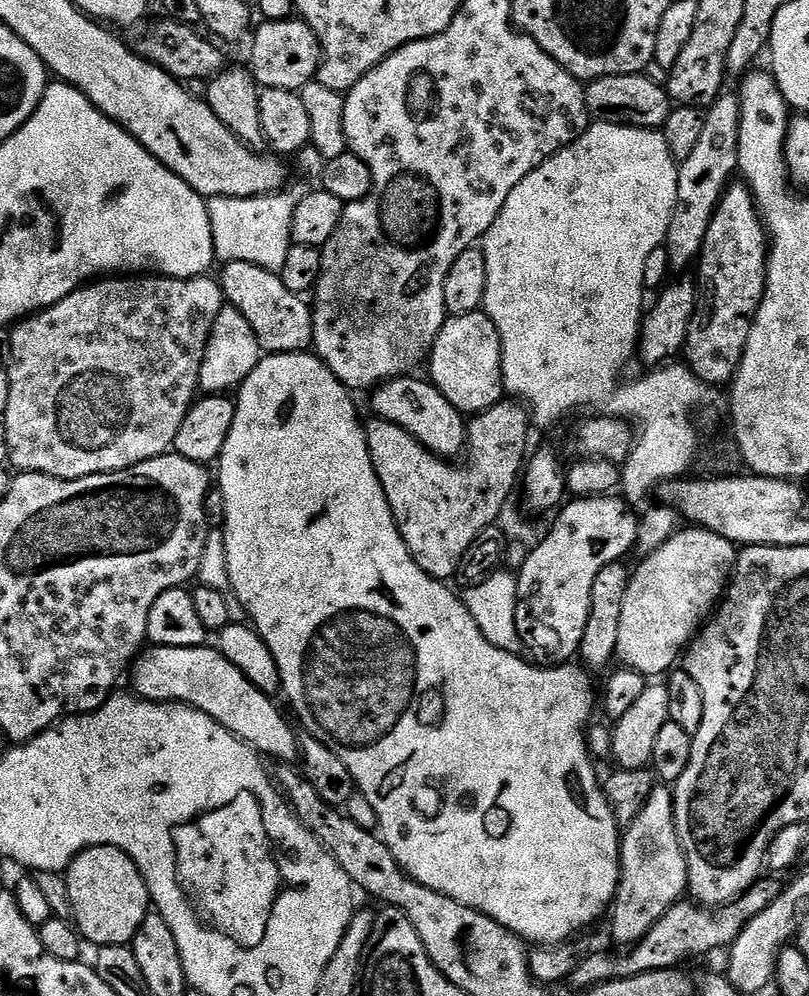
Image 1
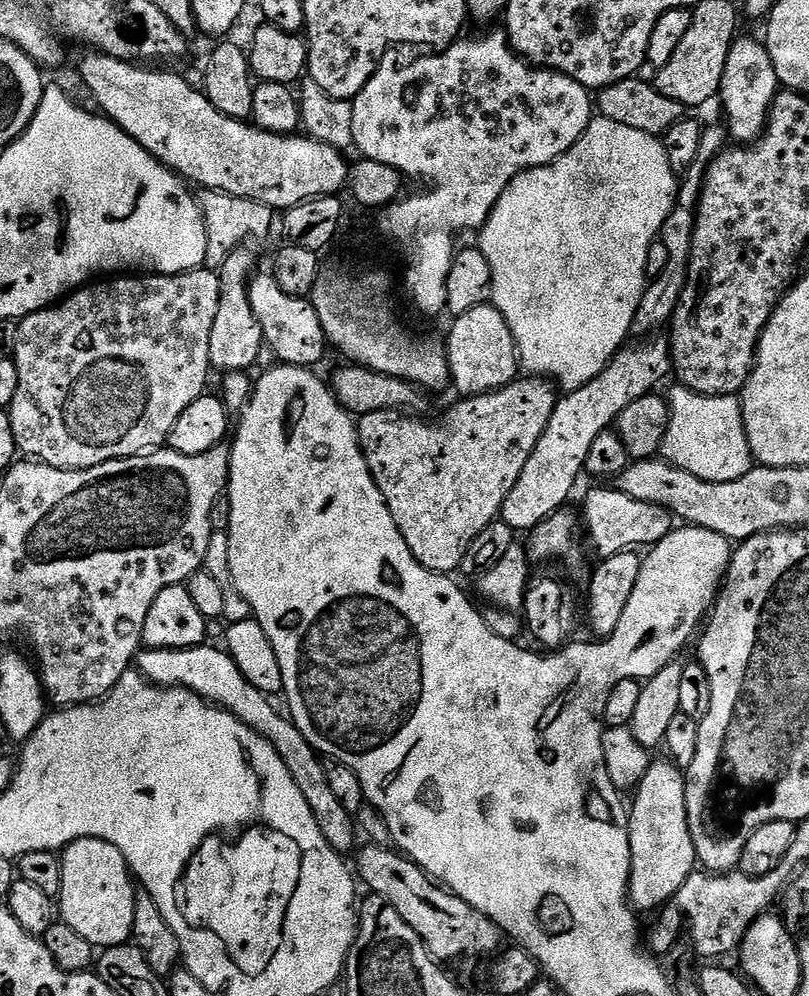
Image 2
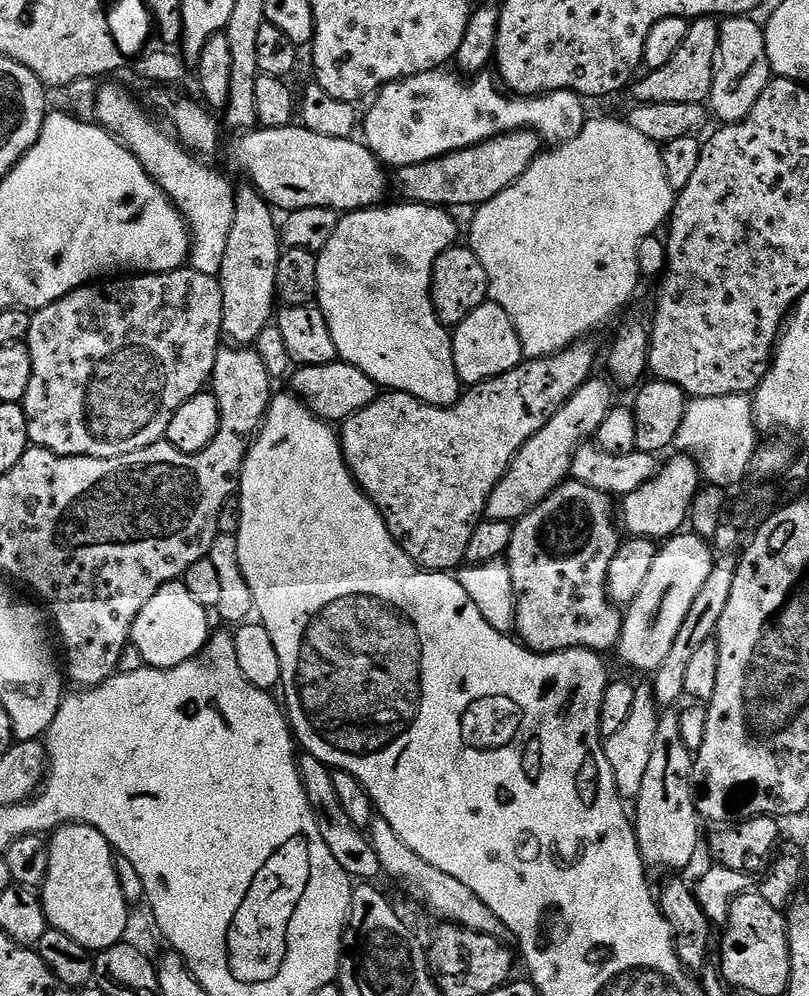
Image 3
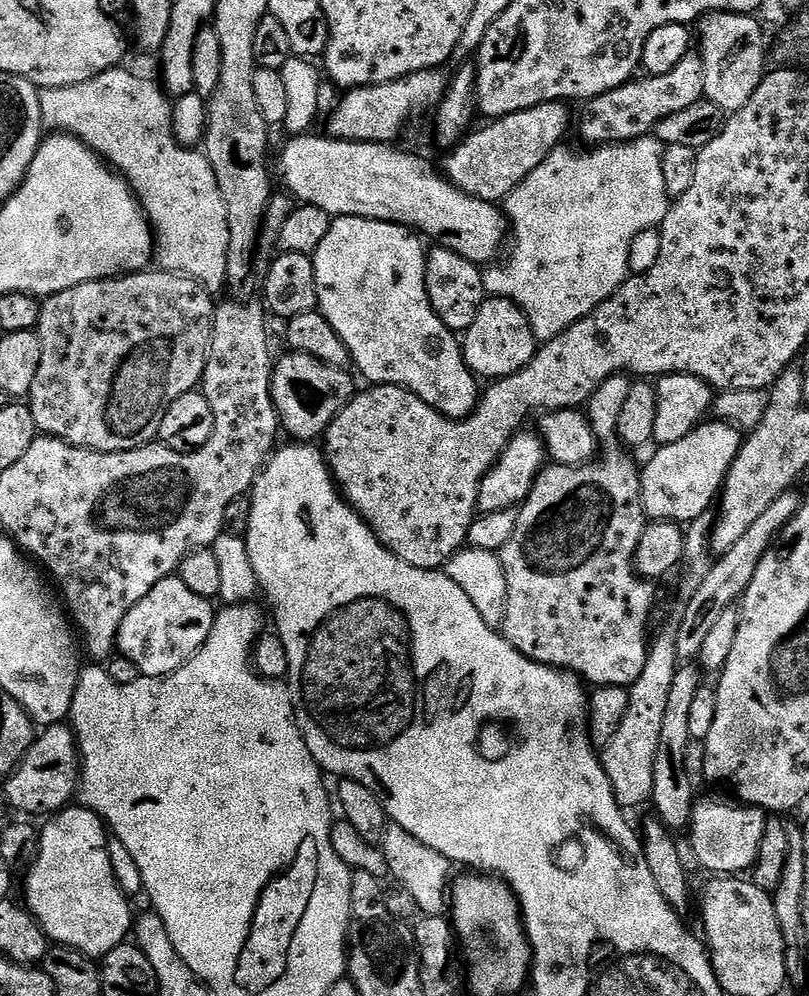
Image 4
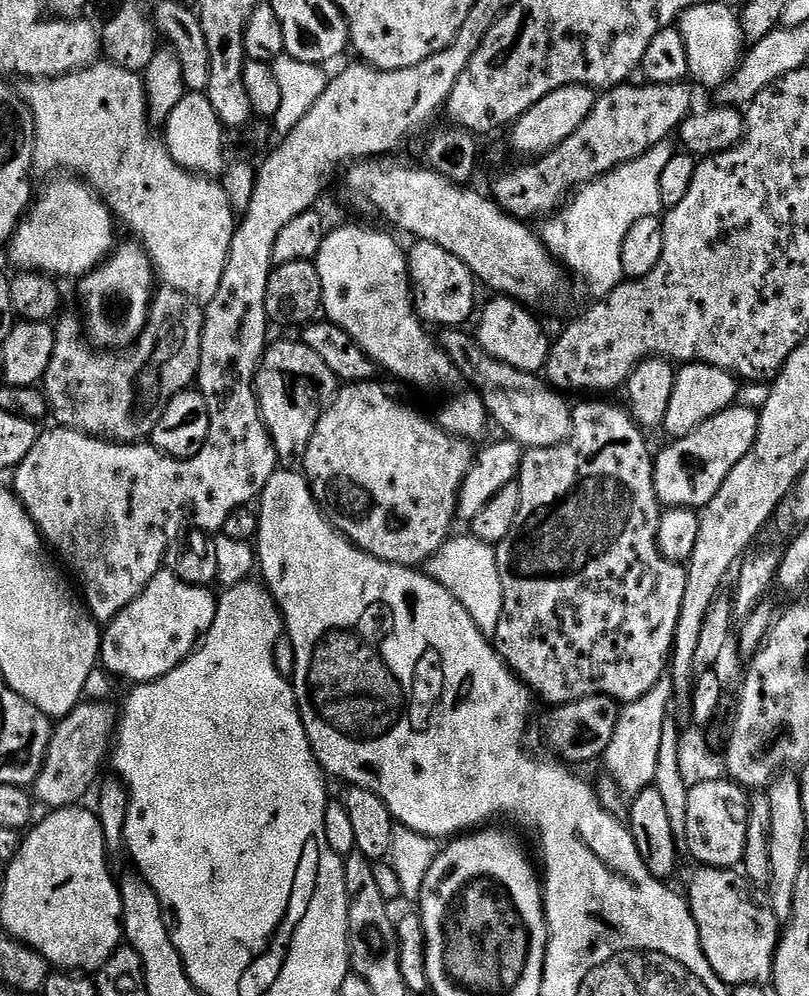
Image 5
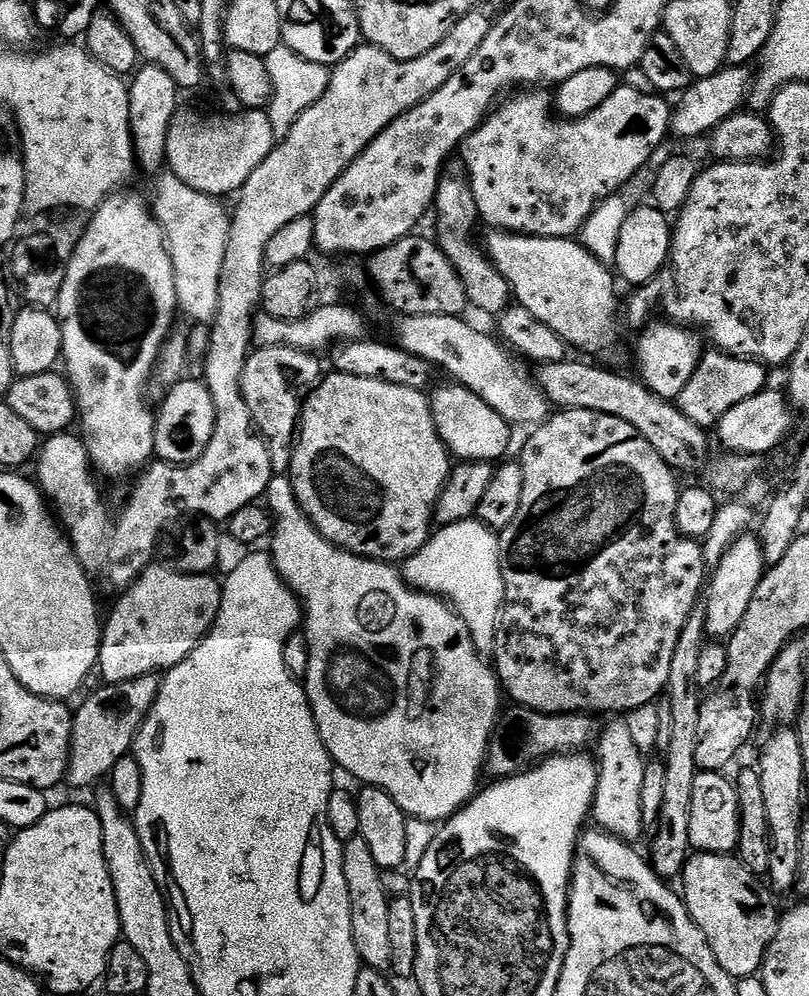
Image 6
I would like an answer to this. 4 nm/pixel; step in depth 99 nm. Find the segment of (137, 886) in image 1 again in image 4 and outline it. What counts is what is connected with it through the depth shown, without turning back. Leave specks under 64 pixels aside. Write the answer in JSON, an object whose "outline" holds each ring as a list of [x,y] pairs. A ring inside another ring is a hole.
{"outline":[[[69,806],[55,813],[47,821],[45,828],[39,829],[40,849],[32,867],[27,869],[24,880],[23,903],[40,928],[48,935],[53,945],[73,948],[89,958],[103,958],[119,944],[129,939],[134,928],[134,911],[129,897],[118,886],[114,878],[114,866],[110,866],[108,853],[109,833],[102,817],[83,806]]]}

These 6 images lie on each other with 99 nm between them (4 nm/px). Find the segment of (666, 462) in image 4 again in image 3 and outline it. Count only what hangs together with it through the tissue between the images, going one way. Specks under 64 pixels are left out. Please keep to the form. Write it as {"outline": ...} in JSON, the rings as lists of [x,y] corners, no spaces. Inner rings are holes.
{"outline":[[[676,454],[668,465],[657,471],[656,477],[636,492],[623,497],[618,508],[622,528],[629,537],[663,542],[679,533],[689,523],[692,503],[702,487],[699,464],[687,454]]]}

